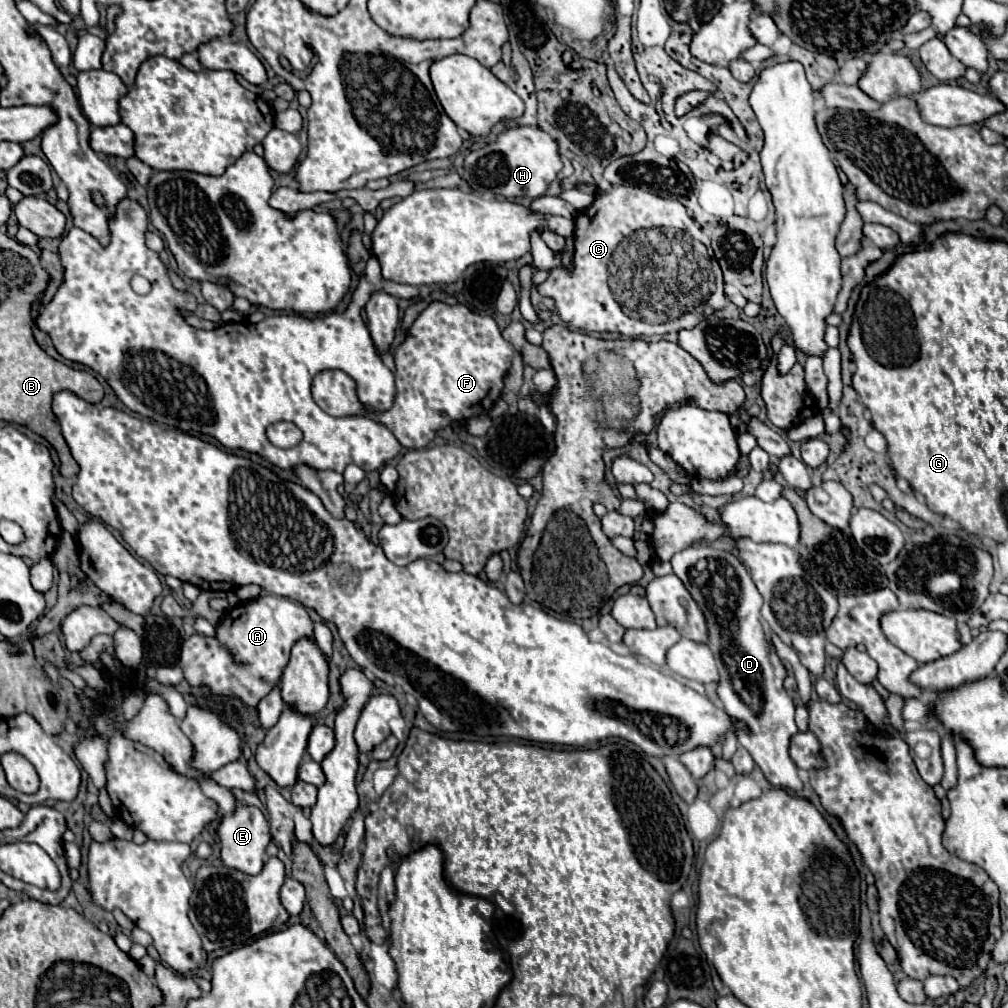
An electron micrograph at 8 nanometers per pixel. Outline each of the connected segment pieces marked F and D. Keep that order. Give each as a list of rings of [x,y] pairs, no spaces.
[[[433,301],[427,309],[419,313],[419,317],[413,321],[409,327],[409,333],[401,345],[395,349],[395,367],[397,367],[397,395],[387,411],[375,411],[369,409],[367,405],[361,405],[357,397],[357,383],[343,371],[321,371],[313,379],[313,393],[315,401],[321,409],[325,409],[333,417],[369,417],[375,419],[391,429],[391,433],[397,437],[397,441],[407,447],[407,449],[423,449],[427,447],[437,431],[451,427],[453,423],[463,423],[477,413],[489,413],[493,403],[499,399],[503,385],[505,385],[505,375],[511,367],[515,349],[509,345],[509,341],[503,339],[501,329],[497,327],[495,319],[489,315],[479,315],[471,311],[467,305],[457,303],[457,305],[447,305],[443,301]]]
[[[703,545],[675,553],[671,565],[673,573],[683,581],[705,613],[709,633],[707,647],[713,651],[719,667],[717,695],[723,701],[725,713],[729,713],[733,721],[745,723],[745,729],[737,729],[739,743],[751,753],[753,761],[775,787],[799,791],[803,783],[799,781],[795,763],[789,757],[789,739],[797,733],[793,719],[795,703],[783,687],[787,673],[775,653],[771,635],[765,633],[761,621],[763,601],[749,571],[733,553]]]

